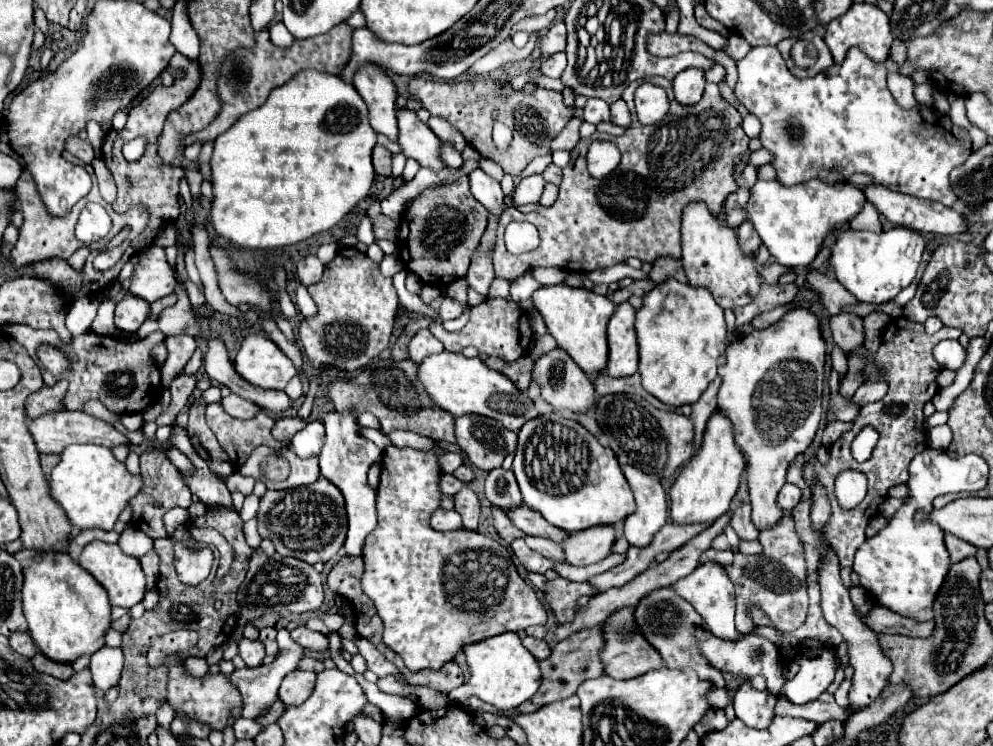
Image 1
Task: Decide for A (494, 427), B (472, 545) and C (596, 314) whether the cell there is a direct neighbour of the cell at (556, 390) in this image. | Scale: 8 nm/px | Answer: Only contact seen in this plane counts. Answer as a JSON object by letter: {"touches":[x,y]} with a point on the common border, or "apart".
{"A":"apart","B":"apart","C":{"touches":[574,362]}}

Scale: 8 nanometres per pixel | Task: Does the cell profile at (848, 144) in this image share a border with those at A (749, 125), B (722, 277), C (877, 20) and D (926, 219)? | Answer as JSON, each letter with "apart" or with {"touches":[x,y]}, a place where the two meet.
{"A":{"touches":[759,120]},"B":"apart","C":{"touches":[863,52]},"D":{"touches":[913,196]}}

